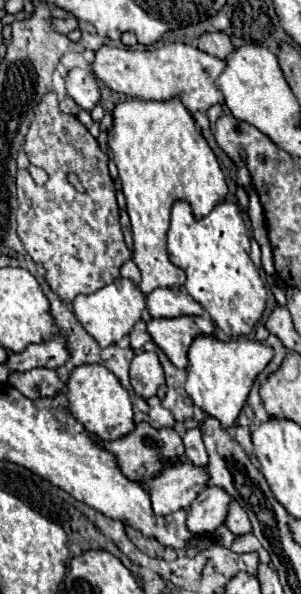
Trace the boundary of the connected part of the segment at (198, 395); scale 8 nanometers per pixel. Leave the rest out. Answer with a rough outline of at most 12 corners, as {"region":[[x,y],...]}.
{"region":[[200,336],[186,392],[222,428],[238,420],[274,352]]}

